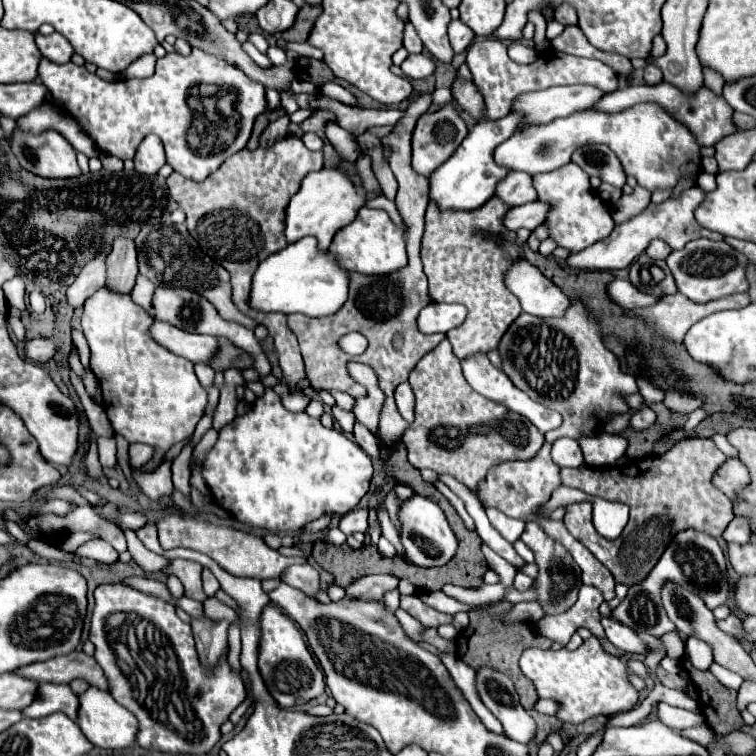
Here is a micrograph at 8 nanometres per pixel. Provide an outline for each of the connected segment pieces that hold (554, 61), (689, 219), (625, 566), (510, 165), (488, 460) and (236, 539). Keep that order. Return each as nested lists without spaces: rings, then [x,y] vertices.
[[[481,37],[475,39],[469,49],[467,49],[467,67],[473,75],[473,83],[479,89],[479,93],[483,95],[483,103],[485,103],[485,117],[487,119],[501,119],[511,111],[513,101],[523,95],[523,93],[531,93],[531,91],[541,91],[553,85],[577,85],[577,83],[585,83],[585,85],[595,85],[601,91],[617,91],[617,75],[615,71],[595,59],[583,59],[583,57],[575,57],[575,55],[567,55],[555,49],[547,49],[539,55],[539,59],[531,65],[517,65],[509,59],[505,45],[495,39],[495,37]]]
[[[697,185],[689,187],[683,191],[683,195],[679,199],[669,199],[669,201],[663,201],[659,205],[649,205],[643,213],[639,213],[637,217],[629,219],[627,223],[621,223],[613,229],[613,233],[609,237],[605,237],[605,241],[599,241],[579,253],[573,253],[569,255],[567,259],[567,265],[569,267],[577,267],[577,269],[623,269],[623,267],[629,267],[633,263],[635,257],[639,257],[647,245],[653,241],[653,239],[663,239],[671,249],[683,249],[685,243],[689,243],[691,239],[697,239],[697,237],[707,237],[707,239],[725,239],[723,235],[719,233],[713,233],[709,229],[703,229],[695,217],[693,217],[693,211],[699,207],[699,203],[703,201],[705,197],[705,191]]]
[[[687,437],[677,441],[663,455],[647,455],[629,463],[627,467],[577,467],[559,471],[561,485],[581,489],[591,497],[621,501],[629,505],[631,517],[619,539],[607,541],[591,523],[591,501],[565,505],[563,523],[567,531],[581,541],[615,577],[627,587],[643,581],[663,555],[665,539],[671,541],[683,529],[699,529],[711,537],[719,537],[733,519],[731,501],[711,483],[719,465],[727,457],[715,447],[711,439]]]
[[[641,103],[619,113],[587,109],[547,125],[525,125],[495,149],[495,161],[511,171],[535,175],[567,165],[575,149],[591,143],[603,143],[615,151],[625,173],[633,175],[637,183],[651,193],[657,189],[671,191],[679,179],[695,181],[701,173],[701,147],[695,141],[695,135],[657,103]]]
[[[447,339],[417,363],[409,385],[415,393],[415,421],[403,433],[409,463],[415,469],[433,469],[439,475],[451,475],[469,487],[473,495],[491,467],[505,461],[531,459],[545,441],[543,433],[523,415],[511,413],[505,405],[469,387]]]
[[[167,515],[165,519],[157,521],[157,531],[159,531],[159,543],[163,549],[185,547],[185,549],[205,553],[213,561],[217,561],[227,573],[237,575],[237,577],[257,577],[257,579],[281,577],[281,571],[285,567],[289,567],[289,557],[283,557],[281,553],[271,551],[261,537],[249,535],[249,533],[243,533],[243,531],[237,531],[231,527],[195,521],[193,517]]]

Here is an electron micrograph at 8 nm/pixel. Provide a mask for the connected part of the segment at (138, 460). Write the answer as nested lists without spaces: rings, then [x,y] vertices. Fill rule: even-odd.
[[[131,445],[129,447],[129,457],[131,457],[131,465],[145,465],[147,463],[147,445]]]

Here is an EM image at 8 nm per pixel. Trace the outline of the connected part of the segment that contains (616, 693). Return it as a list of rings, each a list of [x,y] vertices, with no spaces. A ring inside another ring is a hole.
[[[589,637],[575,651],[567,647],[559,651],[531,647],[521,657],[523,673],[533,681],[541,699],[553,699],[559,703],[557,719],[561,723],[583,723],[597,715],[615,715],[619,711],[629,711],[635,707],[639,695],[629,681],[627,661],[607,655],[597,637]]]

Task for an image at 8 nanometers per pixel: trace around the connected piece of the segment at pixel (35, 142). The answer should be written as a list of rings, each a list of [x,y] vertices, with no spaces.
[[[15,129],[9,137],[9,145],[21,167],[39,177],[57,179],[81,175],[75,149],[61,133],[55,133],[53,129],[39,135]]]

